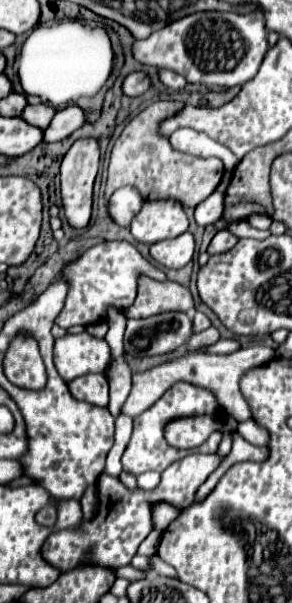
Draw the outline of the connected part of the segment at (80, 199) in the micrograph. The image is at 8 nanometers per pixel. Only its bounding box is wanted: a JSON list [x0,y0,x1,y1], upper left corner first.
[61,138,99,230]

